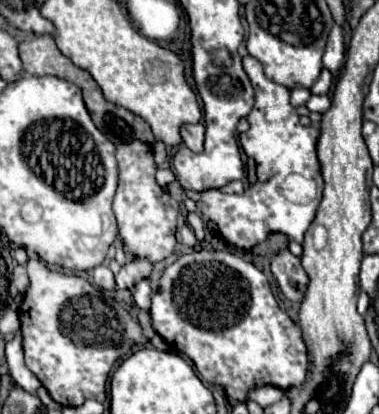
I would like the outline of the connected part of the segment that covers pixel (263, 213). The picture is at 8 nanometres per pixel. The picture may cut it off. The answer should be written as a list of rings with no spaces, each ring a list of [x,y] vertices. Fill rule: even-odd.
[[[246,55],[242,59],[244,71],[248,73],[252,87],[256,91],[256,103],[248,115],[250,129],[240,133],[240,145],[244,153],[256,162],[257,181],[241,195],[220,193],[218,189],[208,189],[202,193],[200,205],[202,215],[207,221],[214,221],[222,237],[245,251],[264,241],[272,231],[280,231],[290,239],[302,243],[304,231],[310,227],[316,207],[322,197],[322,175],[316,159],[316,135],[318,129],[304,127],[296,109],[290,105],[290,89],[272,83],[264,77],[262,65]],[[290,175],[300,175],[306,181],[316,183],[316,189],[302,189],[304,201],[290,201],[282,183]],[[244,239],[244,241],[240,241]]]

